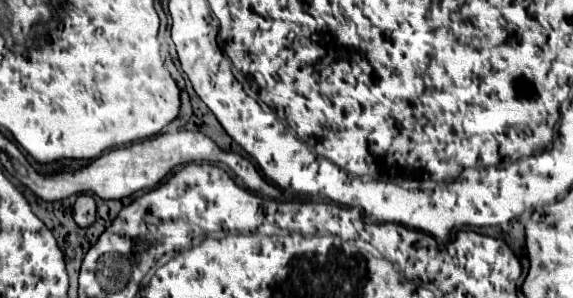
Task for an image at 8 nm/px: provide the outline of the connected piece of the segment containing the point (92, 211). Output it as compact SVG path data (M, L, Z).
M80 194L74 202L74 220L78 222L78 226L86 228L94 222L94 216L96 216L96 202L92 198L92 194Z

